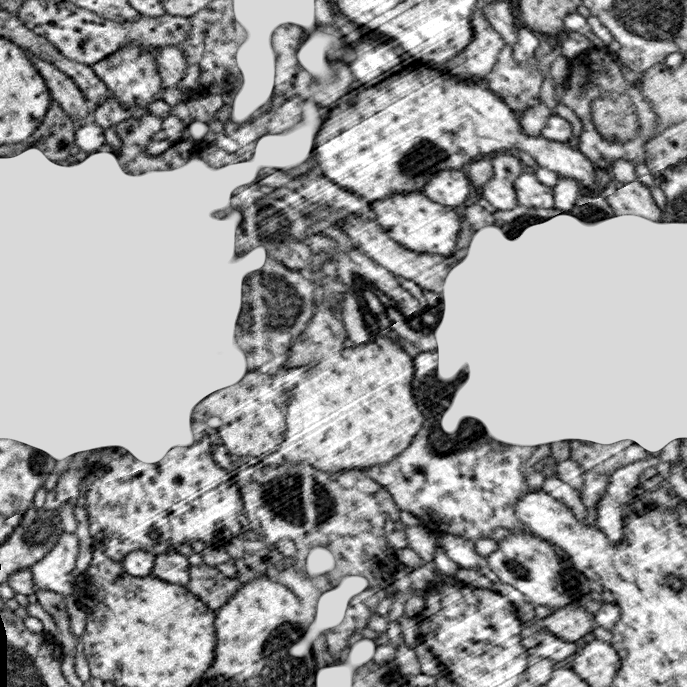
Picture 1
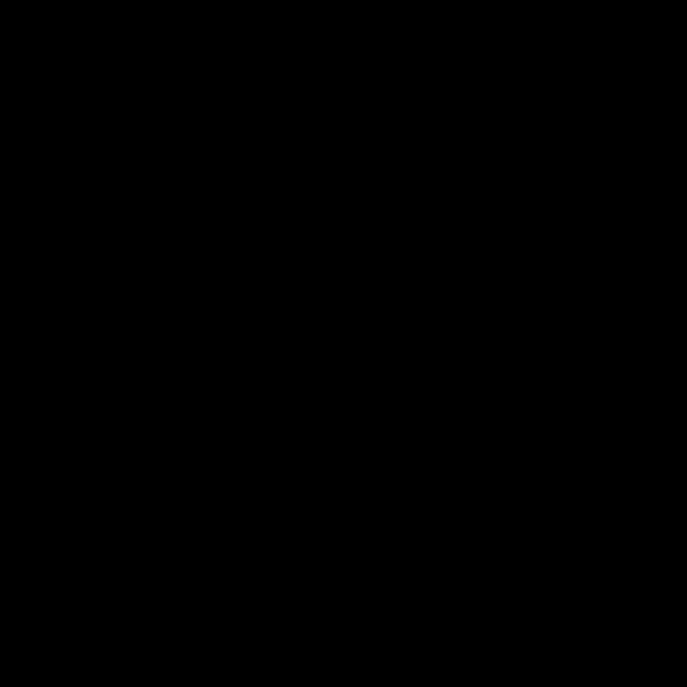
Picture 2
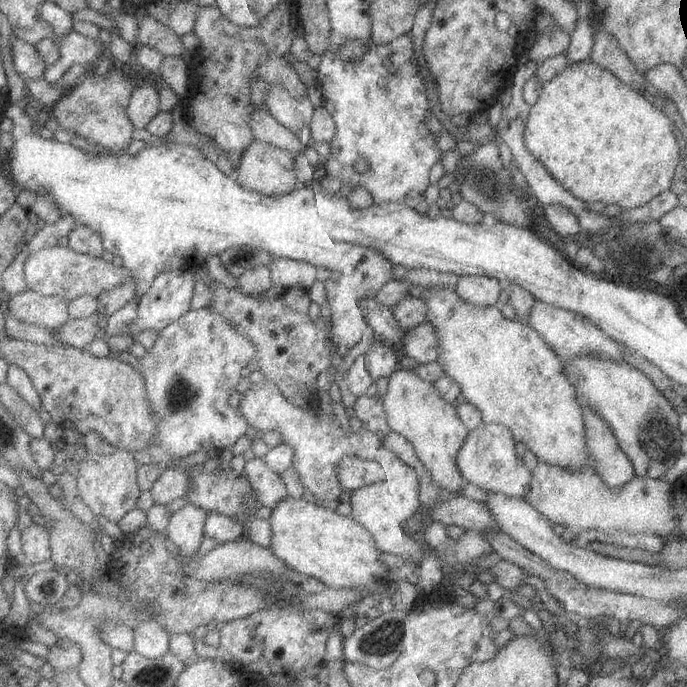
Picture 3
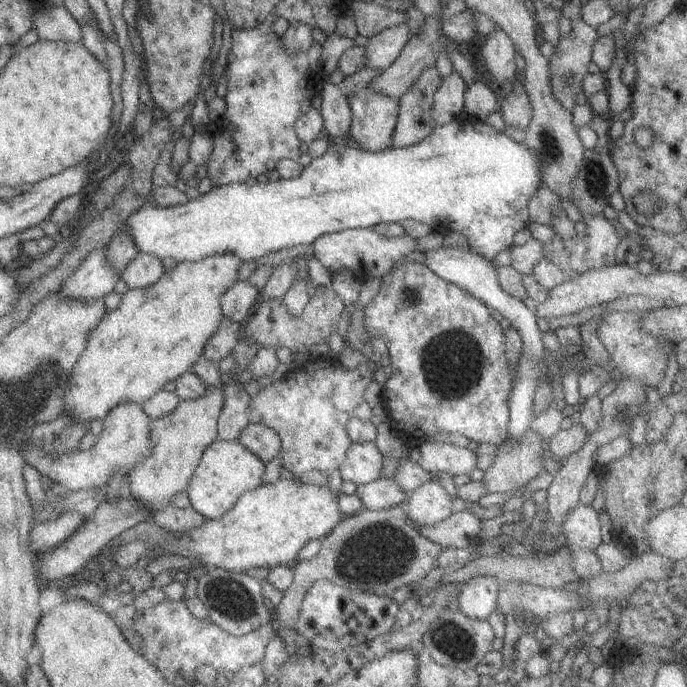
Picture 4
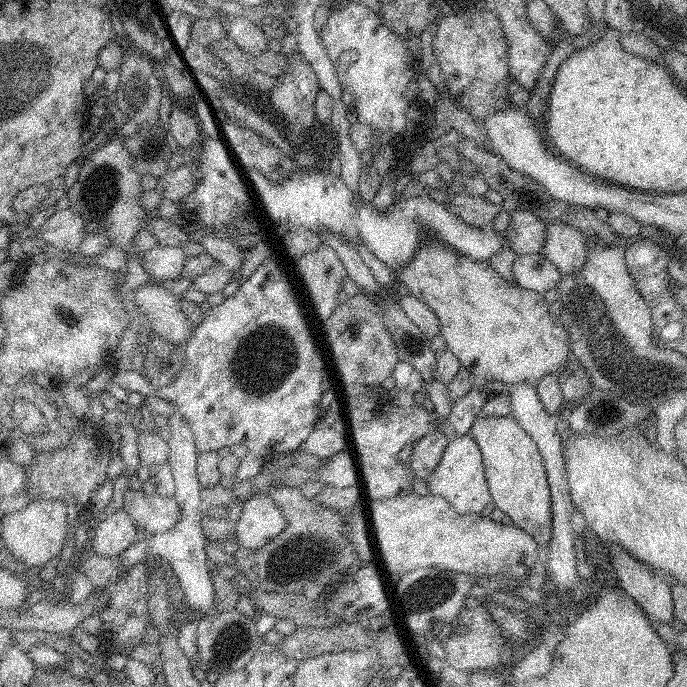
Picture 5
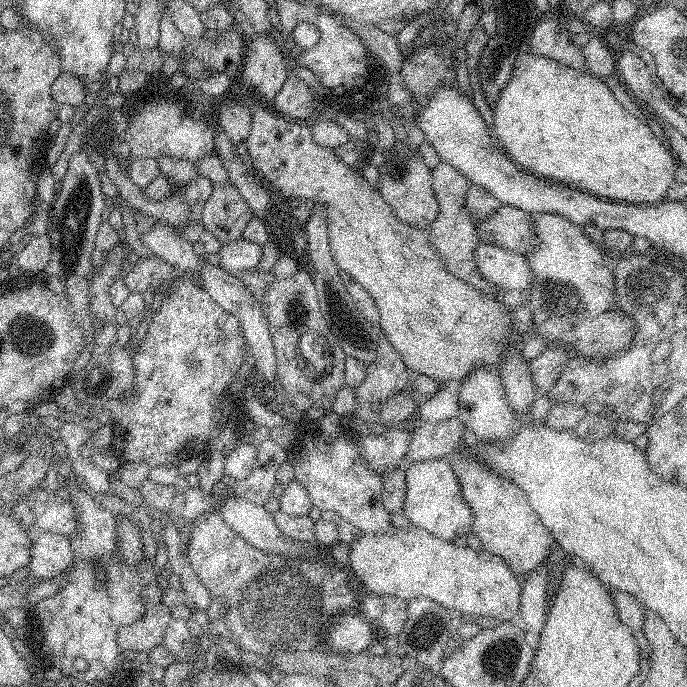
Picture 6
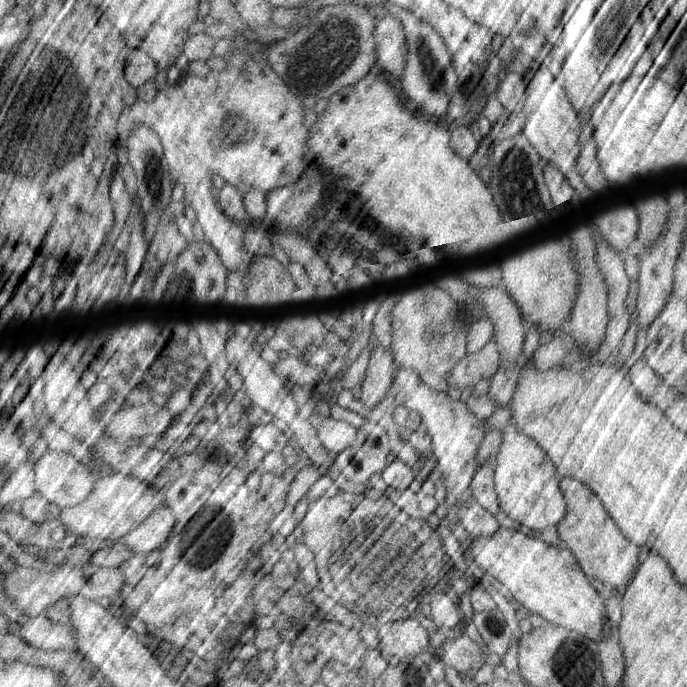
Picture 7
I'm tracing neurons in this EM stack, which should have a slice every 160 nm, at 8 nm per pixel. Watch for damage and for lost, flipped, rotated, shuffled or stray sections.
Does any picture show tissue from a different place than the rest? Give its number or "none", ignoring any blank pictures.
1

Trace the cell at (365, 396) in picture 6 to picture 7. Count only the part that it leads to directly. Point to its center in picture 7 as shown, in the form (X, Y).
(469, 370)

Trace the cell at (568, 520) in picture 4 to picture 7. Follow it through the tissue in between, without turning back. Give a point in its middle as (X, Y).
(150, 536)

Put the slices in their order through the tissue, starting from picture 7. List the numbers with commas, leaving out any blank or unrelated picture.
7, 6, 5, 4, 3

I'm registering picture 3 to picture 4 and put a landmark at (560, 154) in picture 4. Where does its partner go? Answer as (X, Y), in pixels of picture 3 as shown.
(75, 180)

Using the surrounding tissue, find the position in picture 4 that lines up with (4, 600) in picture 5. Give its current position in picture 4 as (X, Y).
(686, 596)

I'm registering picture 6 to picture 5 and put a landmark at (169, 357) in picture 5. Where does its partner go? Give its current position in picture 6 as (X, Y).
(105, 375)

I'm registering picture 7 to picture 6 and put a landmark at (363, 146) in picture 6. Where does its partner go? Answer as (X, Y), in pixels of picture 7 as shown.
(486, 167)

